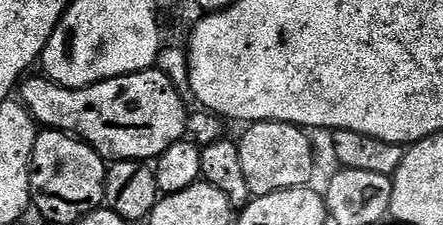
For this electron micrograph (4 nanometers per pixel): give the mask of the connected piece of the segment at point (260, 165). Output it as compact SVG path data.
M251 123L244 128L241 139L236 140L239 149L239 161L243 164L243 173L247 176L247 189L250 196L270 195L287 189L310 186L313 179L313 143L309 140L310 132L293 123Z

